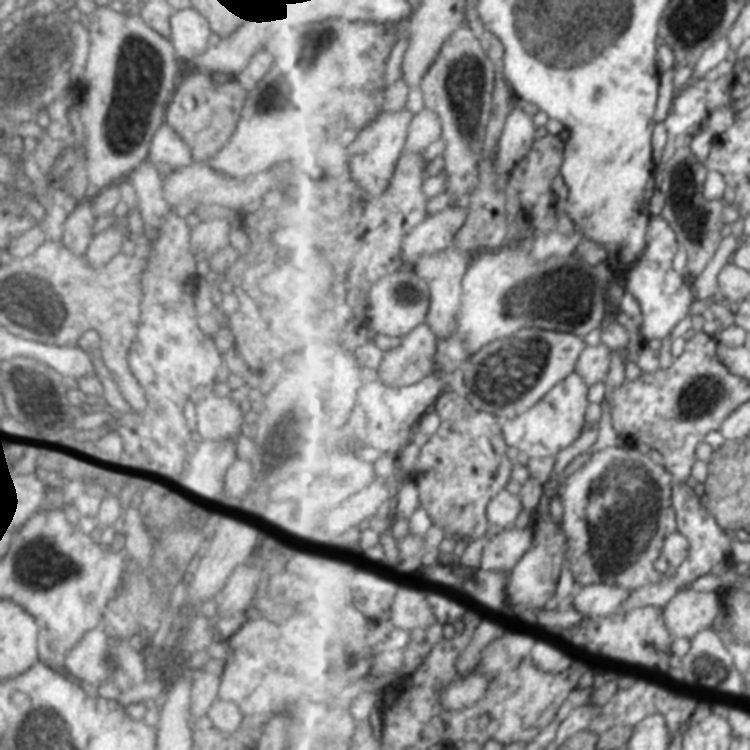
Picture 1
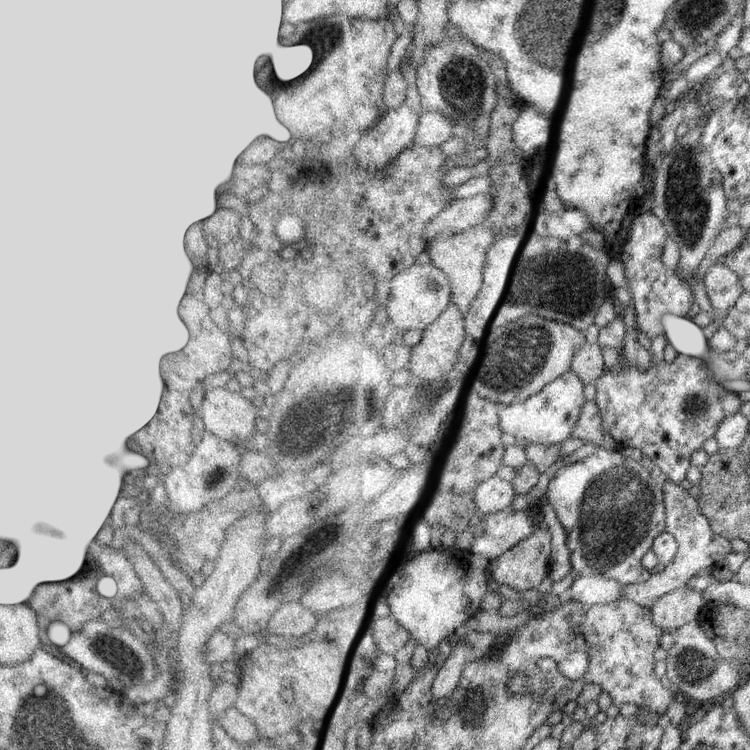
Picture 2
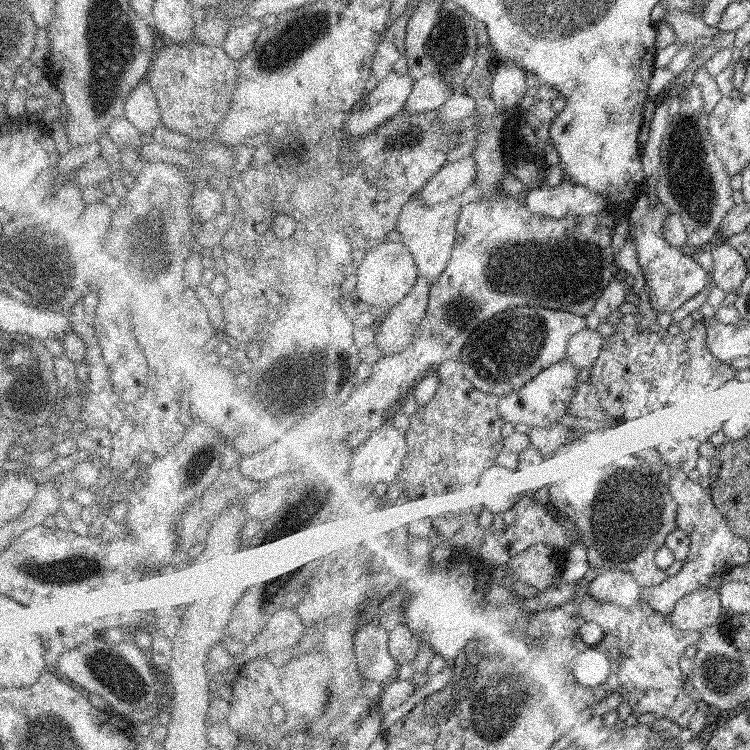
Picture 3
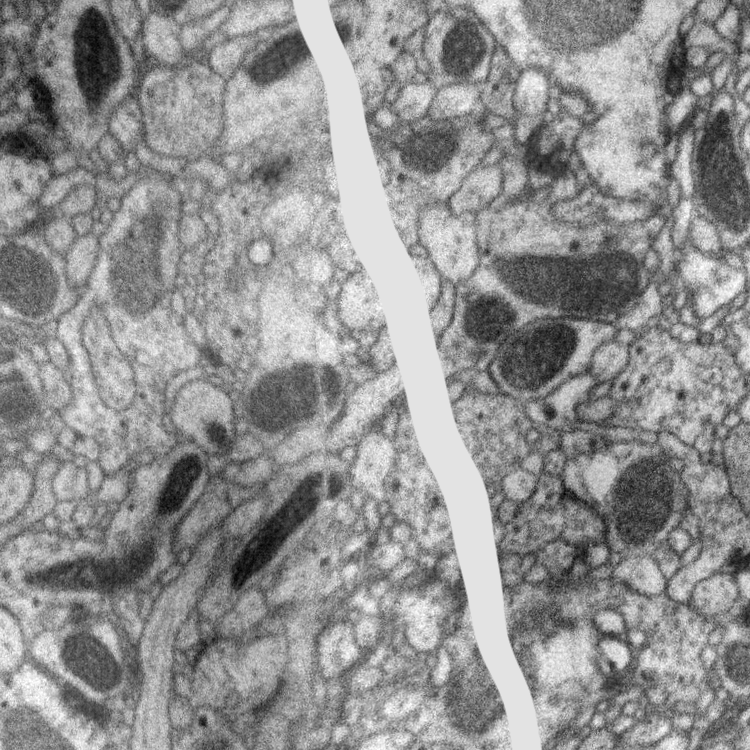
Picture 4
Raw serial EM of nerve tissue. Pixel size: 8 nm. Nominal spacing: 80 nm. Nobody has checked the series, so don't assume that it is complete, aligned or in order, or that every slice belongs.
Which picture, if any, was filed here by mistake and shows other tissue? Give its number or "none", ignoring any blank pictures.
none

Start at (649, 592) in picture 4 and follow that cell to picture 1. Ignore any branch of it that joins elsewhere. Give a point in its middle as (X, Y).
(596, 600)

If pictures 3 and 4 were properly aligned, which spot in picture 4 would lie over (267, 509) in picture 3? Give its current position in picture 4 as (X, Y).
(254, 520)

